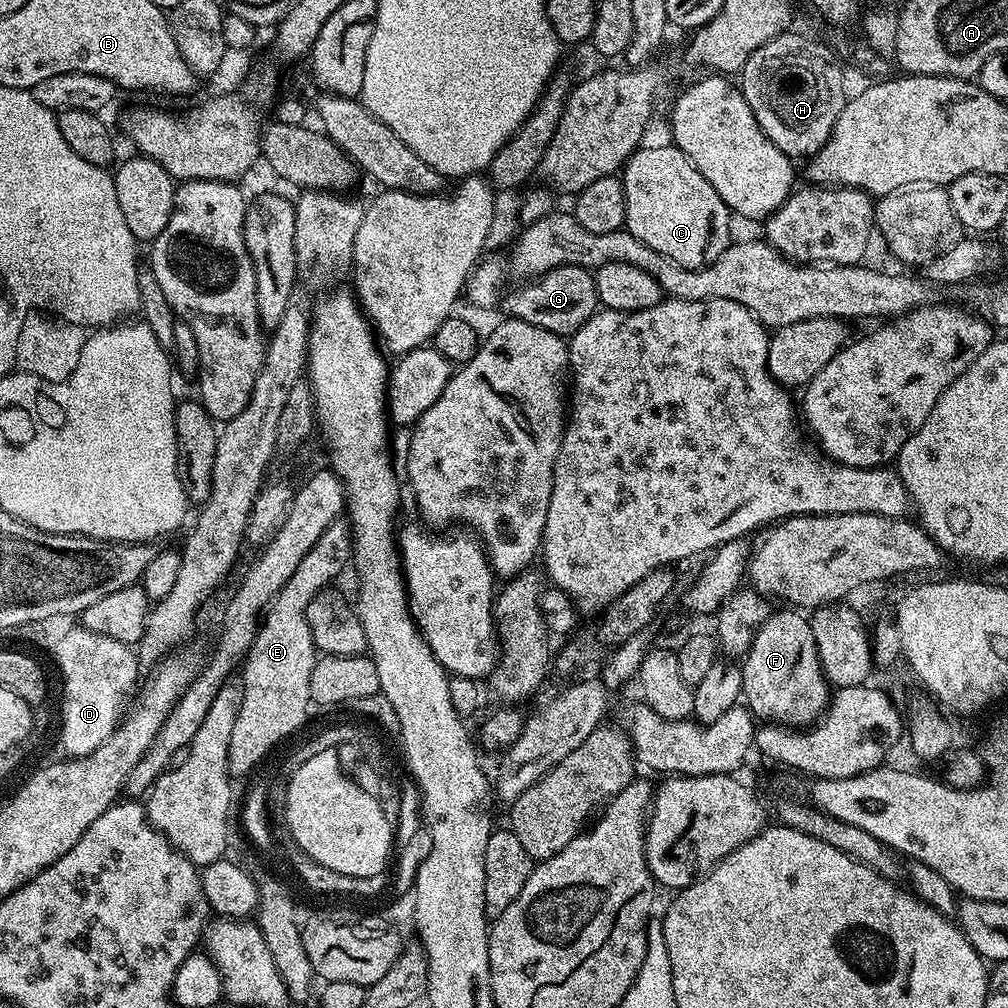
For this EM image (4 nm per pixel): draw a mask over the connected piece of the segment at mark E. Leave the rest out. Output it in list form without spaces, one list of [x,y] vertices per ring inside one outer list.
[[[343,519],[335,520],[322,538],[310,546],[310,554],[298,562],[298,570],[282,586],[262,616],[262,623],[245,655],[242,674],[241,698],[238,716],[231,731],[228,768],[231,775],[246,774],[275,744],[280,744],[291,732],[296,732],[308,720],[310,709],[310,674],[318,659],[307,624],[307,607],[317,594],[329,587],[335,576],[349,571],[353,563],[352,530]]]

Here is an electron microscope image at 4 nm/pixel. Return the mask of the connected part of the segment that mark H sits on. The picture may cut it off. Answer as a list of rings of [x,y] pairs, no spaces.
[[[785,30],[780,36],[766,42],[766,46],[750,54],[743,72],[739,73],[738,87],[744,93],[750,110],[754,110],[754,118],[758,126],[762,126],[766,138],[770,138],[770,142],[774,142],[774,146],[778,146],[778,150],[782,150],[790,158],[815,156],[830,138],[846,103],[844,76],[840,73],[831,50],[816,40],[795,36],[792,30]]]

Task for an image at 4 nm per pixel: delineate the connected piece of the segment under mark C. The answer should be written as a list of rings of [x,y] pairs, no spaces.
[[[641,146],[628,158],[622,169],[626,194],[626,230],[646,242],[646,246],[674,258],[678,266],[704,268],[712,264],[733,243],[733,213],[722,202],[718,190],[702,178],[681,148]]]

